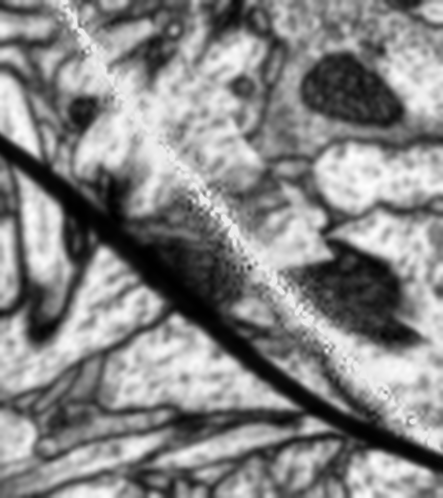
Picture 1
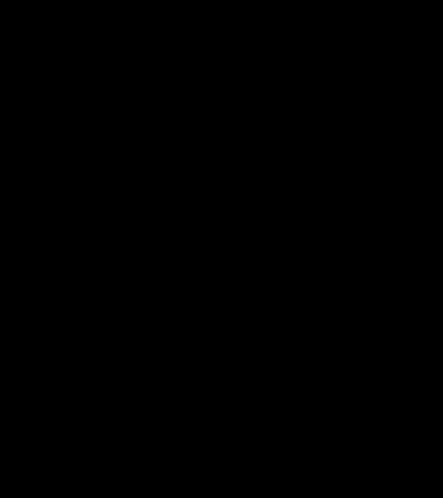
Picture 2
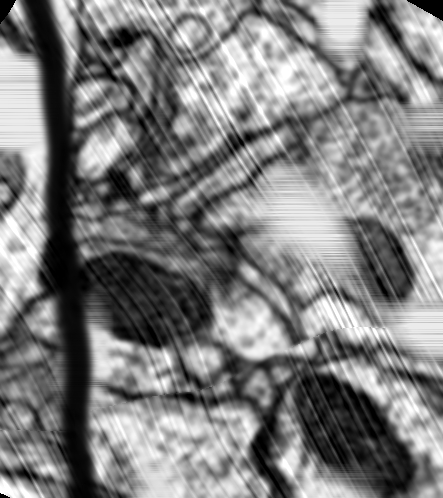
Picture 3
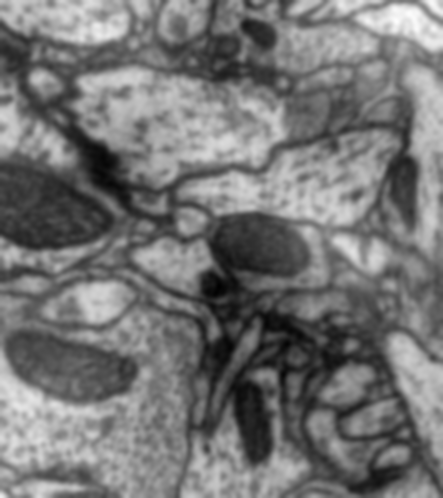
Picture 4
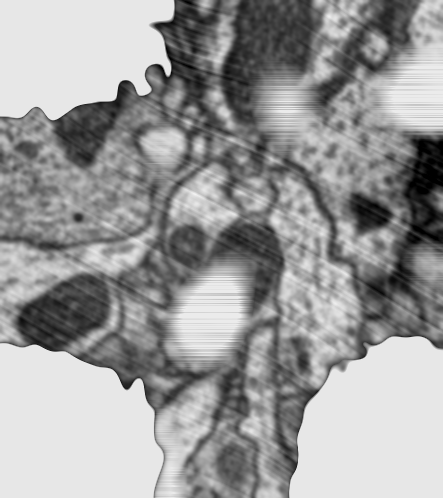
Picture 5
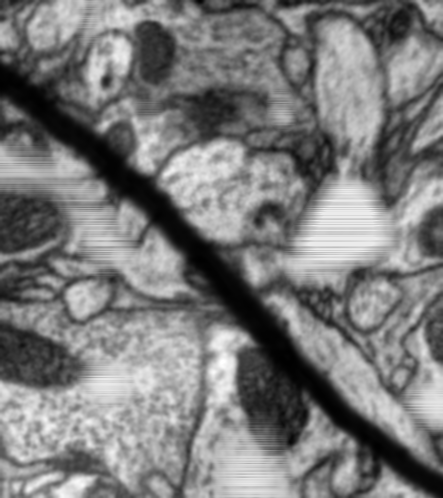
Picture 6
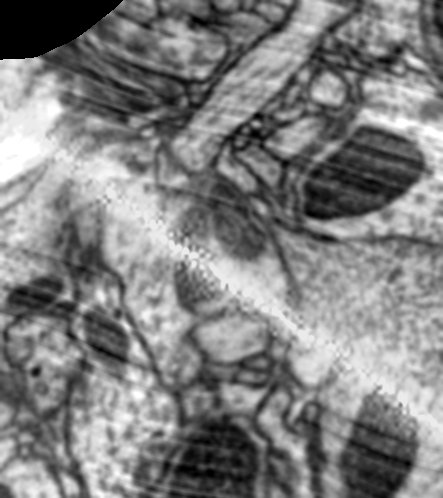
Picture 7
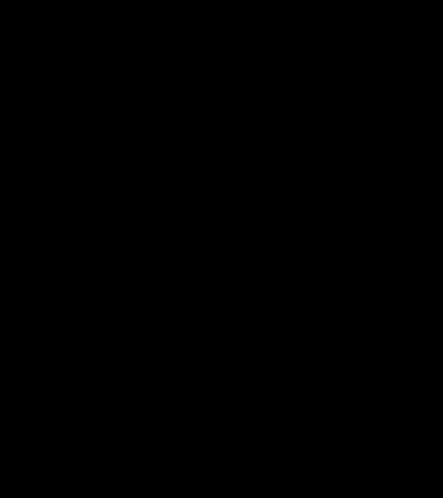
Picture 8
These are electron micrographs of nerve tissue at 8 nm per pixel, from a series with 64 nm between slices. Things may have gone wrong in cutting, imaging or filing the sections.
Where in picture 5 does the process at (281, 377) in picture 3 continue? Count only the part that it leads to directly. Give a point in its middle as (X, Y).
(243, 158)

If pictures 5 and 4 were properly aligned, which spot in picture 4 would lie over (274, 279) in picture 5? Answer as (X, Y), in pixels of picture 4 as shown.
(270, 223)

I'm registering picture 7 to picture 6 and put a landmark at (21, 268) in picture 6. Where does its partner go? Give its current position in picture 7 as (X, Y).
(280, 440)

